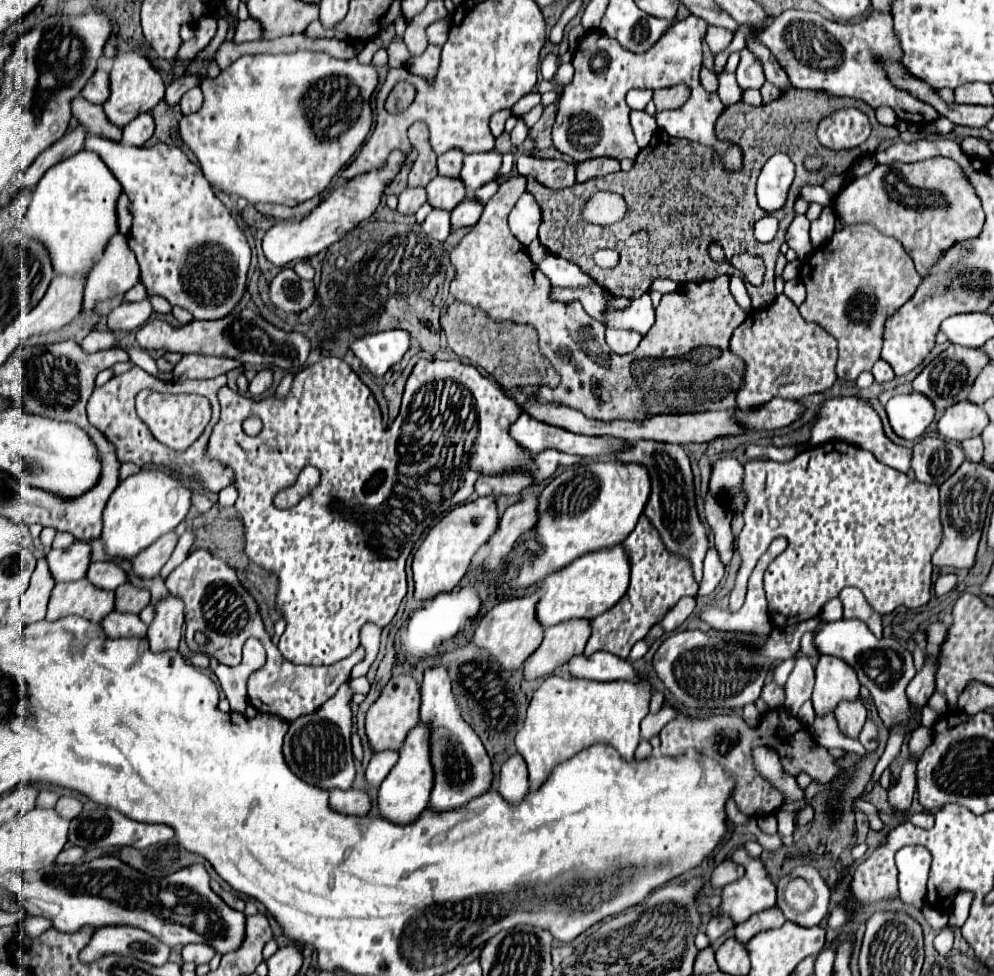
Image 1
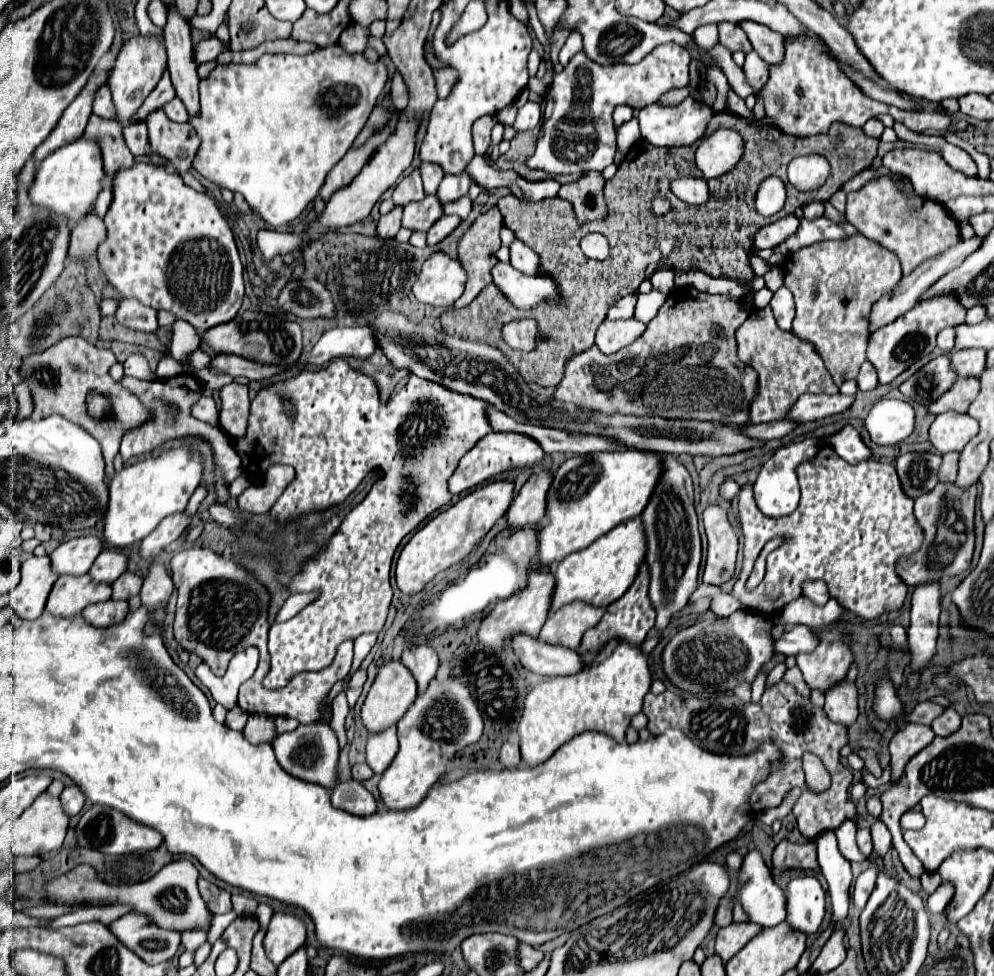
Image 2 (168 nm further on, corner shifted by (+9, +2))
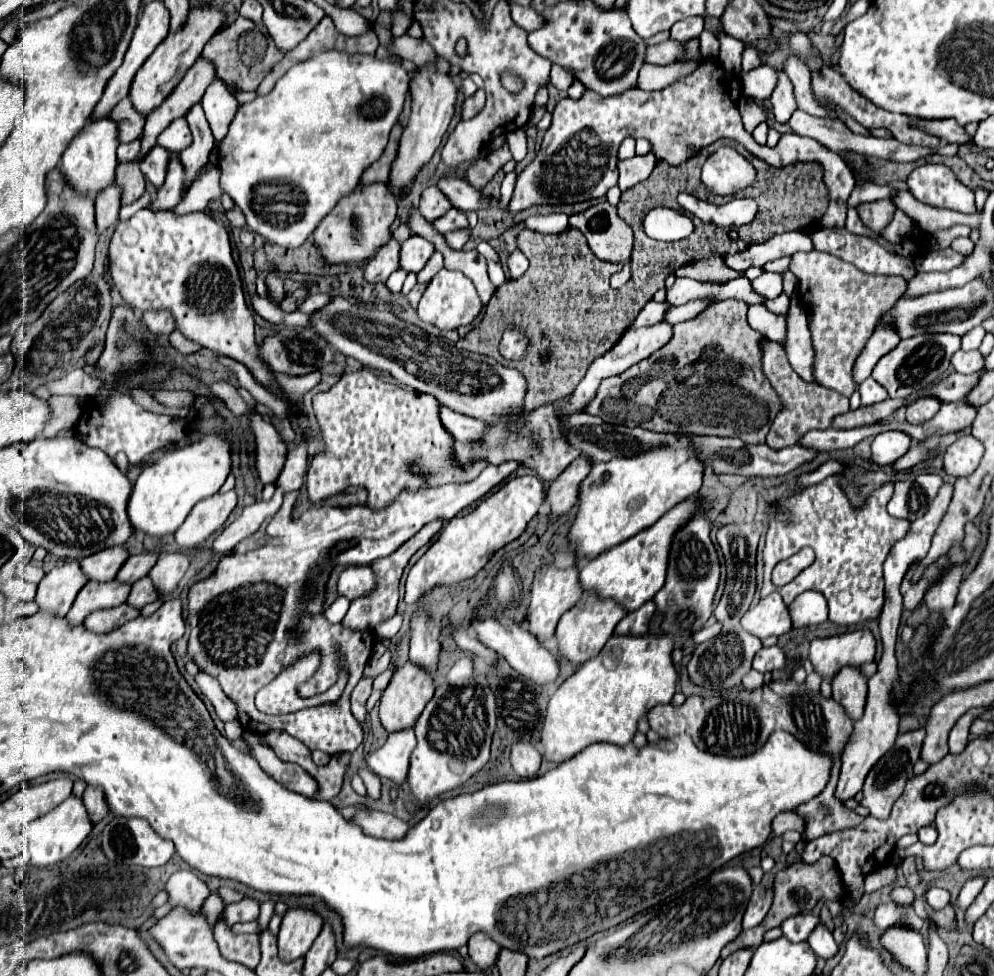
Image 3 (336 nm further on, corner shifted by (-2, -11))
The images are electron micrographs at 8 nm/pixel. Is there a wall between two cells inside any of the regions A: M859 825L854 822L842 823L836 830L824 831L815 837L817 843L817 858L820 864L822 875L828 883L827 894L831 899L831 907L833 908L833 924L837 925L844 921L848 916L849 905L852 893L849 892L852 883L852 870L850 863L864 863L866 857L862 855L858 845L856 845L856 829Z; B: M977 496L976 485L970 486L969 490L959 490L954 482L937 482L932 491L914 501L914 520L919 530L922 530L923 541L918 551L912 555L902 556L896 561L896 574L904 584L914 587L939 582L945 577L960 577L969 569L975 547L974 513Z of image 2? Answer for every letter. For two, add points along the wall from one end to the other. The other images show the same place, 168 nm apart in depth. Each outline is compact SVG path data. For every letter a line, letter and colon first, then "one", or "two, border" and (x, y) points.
A: two, border (834, 830), (838, 850), (851, 862)
B: one

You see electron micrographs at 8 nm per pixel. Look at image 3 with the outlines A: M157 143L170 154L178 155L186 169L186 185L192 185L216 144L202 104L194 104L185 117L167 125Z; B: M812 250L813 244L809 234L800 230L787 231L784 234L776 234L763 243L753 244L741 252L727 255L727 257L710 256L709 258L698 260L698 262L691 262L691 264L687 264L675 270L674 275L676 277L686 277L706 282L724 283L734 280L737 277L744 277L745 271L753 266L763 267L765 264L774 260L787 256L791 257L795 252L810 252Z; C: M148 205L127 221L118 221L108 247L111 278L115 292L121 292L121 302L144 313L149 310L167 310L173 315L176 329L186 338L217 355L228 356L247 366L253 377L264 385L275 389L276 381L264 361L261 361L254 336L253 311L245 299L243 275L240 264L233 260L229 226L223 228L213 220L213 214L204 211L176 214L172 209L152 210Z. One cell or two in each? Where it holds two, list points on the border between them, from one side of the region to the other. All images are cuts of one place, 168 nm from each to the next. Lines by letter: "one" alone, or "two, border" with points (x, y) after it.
A: two, border (185, 117), (191, 133), (191, 142), (177, 154)
B: two, border (724, 257), (723, 260), (731, 268), (744, 271)
C: one

